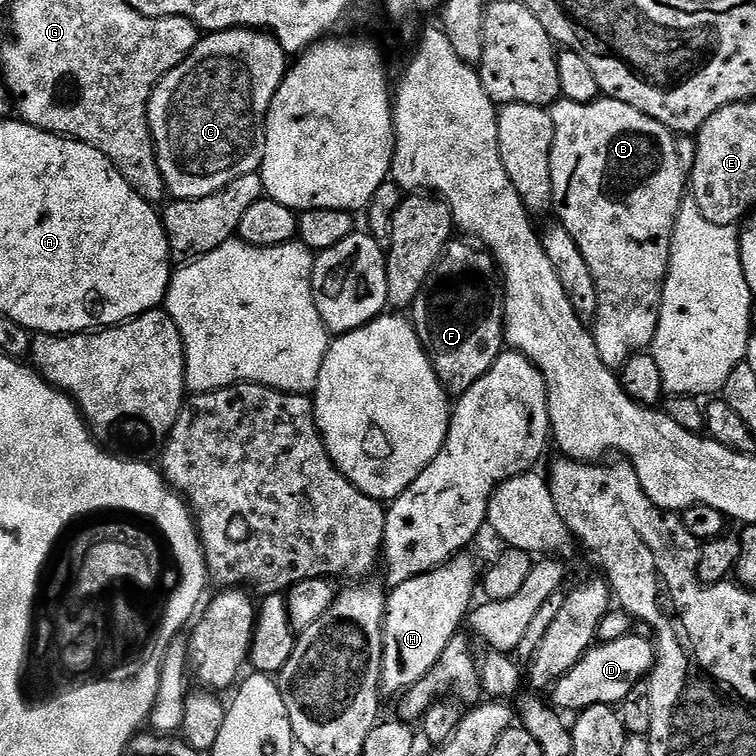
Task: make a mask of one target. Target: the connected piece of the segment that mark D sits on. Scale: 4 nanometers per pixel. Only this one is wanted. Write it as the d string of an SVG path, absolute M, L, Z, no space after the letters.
M629 634L614 642L597 643L587 650L578 663L555 683L553 705L560 710L570 708L581 712L594 705L619 705L633 694L636 683L643 681L652 671L658 657L651 639Z

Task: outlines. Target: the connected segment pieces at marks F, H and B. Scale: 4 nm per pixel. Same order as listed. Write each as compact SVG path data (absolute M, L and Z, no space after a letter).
M453 238L444 245L444 253L410 309L412 329L418 334L442 386L448 389L452 398L470 390L506 348L504 290L496 259L487 248L464 240Z
M457 554L434 570L395 585L391 591L384 602L380 687L385 693L400 694L414 687L440 661L446 646L457 639L456 631L473 607L472 595L478 592L476 564L468 554Z
M563 98L556 101L550 108L552 121L556 127L552 153L550 154L550 178L552 179L552 208L558 219L559 227L564 228L570 238L582 250L582 258L586 258L586 266L590 266L590 274L594 274L594 282L598 286L598 314L595 324L590 331L602 362L613 370L623 368L626 361L638 352L648 352L652 347L658 322L660 321L660 295L664 293L664 280L668 277L668 263L672 253L672 235L676 225L676 215L680 213L680 206L686 199L686 170L680 165L678 150L676 149L677 137L668 131L654 118L642 114L642 110L634 110L634 106L626 106L626 102L597 98L586 102L574 102Z

